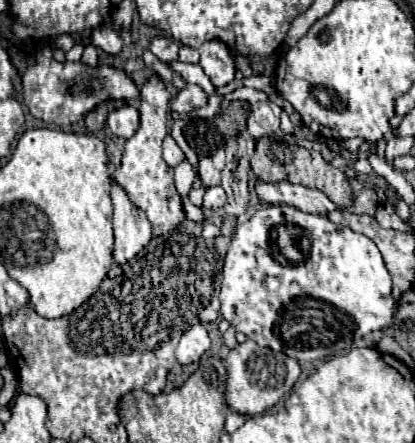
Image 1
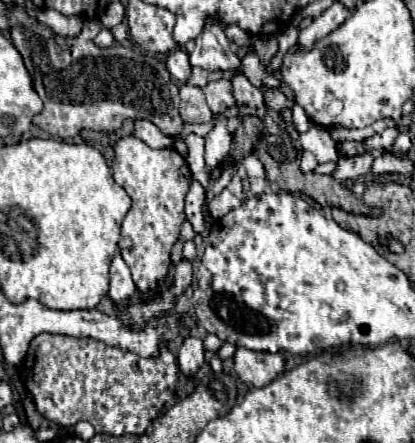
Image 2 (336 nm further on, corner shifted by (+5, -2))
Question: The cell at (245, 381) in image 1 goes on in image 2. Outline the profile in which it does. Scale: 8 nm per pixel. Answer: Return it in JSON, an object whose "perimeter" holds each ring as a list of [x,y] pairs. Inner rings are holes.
{"perimeter":[[[238,348],[234,356],[236,374],[254,388],[270,384],[284,370],[284,354],[276,352],[256,352],[248,348]]]}

